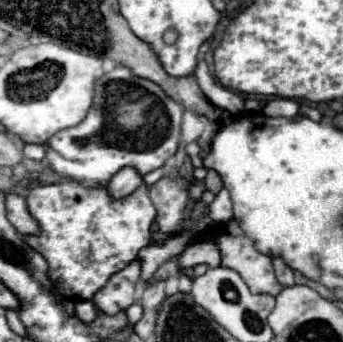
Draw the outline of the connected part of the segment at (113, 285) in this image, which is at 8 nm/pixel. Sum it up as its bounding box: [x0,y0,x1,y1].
[94,257,140,315]

